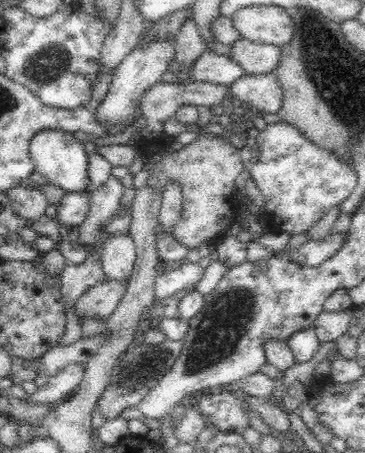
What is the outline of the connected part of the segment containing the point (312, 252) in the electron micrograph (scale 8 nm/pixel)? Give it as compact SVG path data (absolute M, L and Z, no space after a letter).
M331 232L320 241L307 241L288 257L301 266L318 267L324 260L330 259L345 244L346 240L347 233Z

